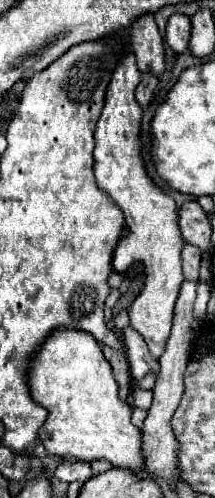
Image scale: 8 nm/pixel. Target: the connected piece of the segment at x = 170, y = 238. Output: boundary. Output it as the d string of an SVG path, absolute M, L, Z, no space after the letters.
M132 50L118 62L118 68L114 70L112 82L108 86L106 92L106 104L102 110L102 116L98 120L98 126L94 133L94 174L96 174L96 182L102 190L106 190L114 202L120 206L120 210L126 216L126 226L128 232L122 236L122 240L116 246L116 254L138 254L138 262L144 264L144 272L146 272L146 280L144 280L144 288L138 294L138 298L132 302L132 306L128 308L130 324L142 338L146 340L152 356L160 358L164 354L166 348L166 340L170 336L170 328L172 328L172 316L174 316L174 304L180 292L180 284L184 280L182 274L182 262L180 262L180 252L184 246L184 238L180 234L178 228L178 210L174 204L174 198L164 194L148 176L146 166L144 166L144 158L142 158L142 142L140 142L140 122L142 122L142 108L134 98L134 88L140 84L140 72L136 68L134 62L134 54Z

